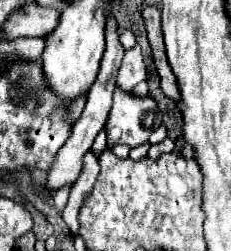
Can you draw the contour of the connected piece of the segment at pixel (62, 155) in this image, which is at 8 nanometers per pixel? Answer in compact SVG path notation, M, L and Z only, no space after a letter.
M107 16L107 26L105 26L105 52L101 58L101 68L99 68L99 76L95 80L95 84L91 86L89 94L87 94L87 102L85 102L85 110L81 114L81 118L75 122L69 140L63 144L63 148L59 150L59 154L55 156L55 162L51 166L49 172L49 180L47 180L47 188L49 190L59 190L65 184L73 184L83 168L83 156L85 152L93 146L93 140L97 136L97 132L107 124L109 118L109 110L111 110L111 102L113 102L113 92L115 92L115 80L117 80L117 72L125 54L125 48L119 42L119 32L117 32L117 20L115 16Z

